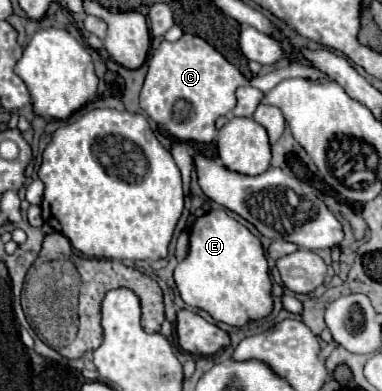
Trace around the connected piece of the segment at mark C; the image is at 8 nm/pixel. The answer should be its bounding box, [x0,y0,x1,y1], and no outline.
[140,35,254,143]

